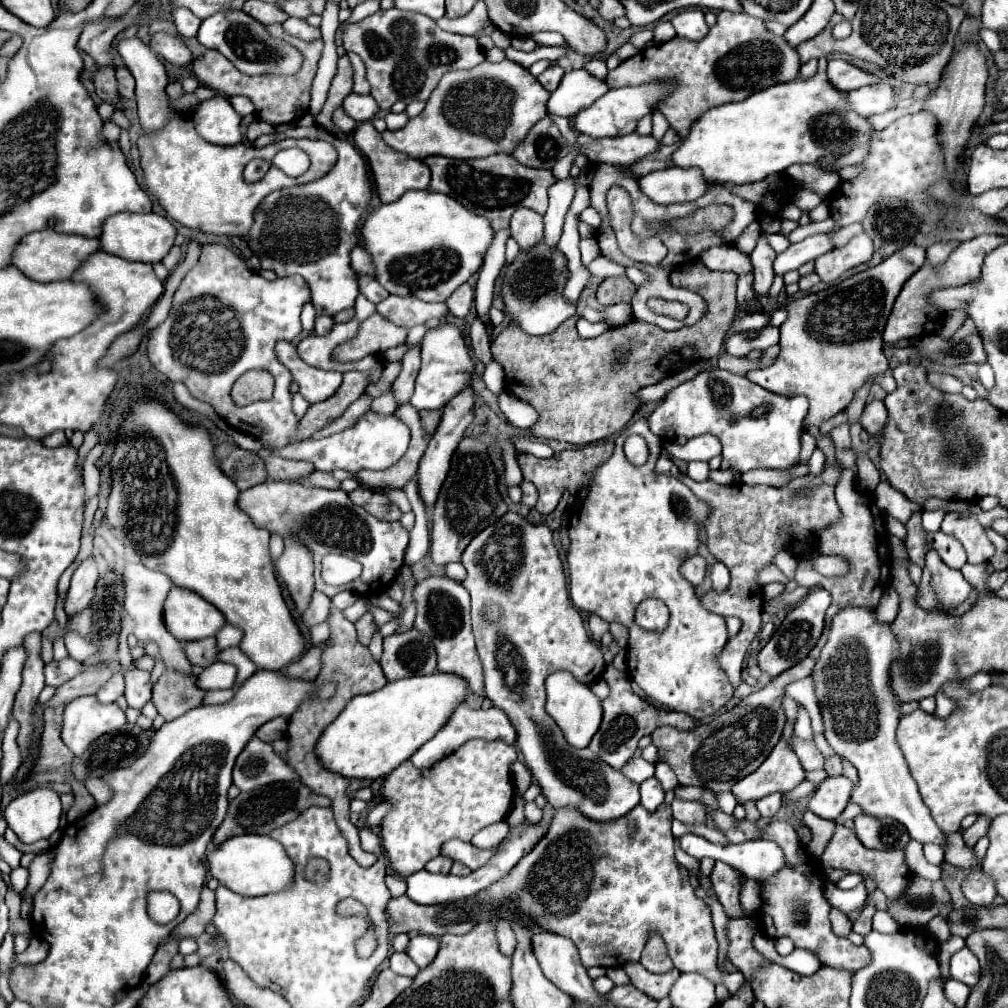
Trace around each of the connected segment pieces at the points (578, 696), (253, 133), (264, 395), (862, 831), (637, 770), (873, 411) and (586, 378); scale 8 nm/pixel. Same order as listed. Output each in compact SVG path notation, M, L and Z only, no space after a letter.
M557 671L553 673L547 681L547 713L555 719L555 723L559 725L559 729L565 735L565 741L577 749L585 749L589 745L589 741L593 739L593 735L597 733L599 725L601 725L601 703L599 699L593 695L593 691L585 685L581 685L573 675L569 675L567 671Z
M255 119L255 121L249 125L249 129L247 129L247 141L249 141L249 143L255 143L255 139L257 139L259 135L273 133L273 131L275 131L273 125L267 125L267 123L261 123L259 119Z
M247 371L235 381L231 389L231 397L239 405L269 399L271 395L273 395L273 379L267 371Z
M857 815L853 821L859 841L869 849L877 847L879 851L891 851L891 849L903 849L909 843L907 829L893 819Z
M633 757L633 759L621 769L621 773L623 773L627 779L633 779L635 783L643 783L645 779L653 777L655 765L649 763L649 761L645 761L643 757Z
M883 401L867 403L859 423L873 439L879 439L879 435L883 435L883 427L887 423L887 409L885 409Z
M701 261L681 265L679 269L671 273L671 285L699 293L707 303L705 315L695 325L665 331L657 325L629 319L625 325L611 327L611 331L595 339L579 339L575 321L565 321L543 337L527 335L511 323L491 341L493 359L505 371L505 389L531 403L539 413L539 421L530 429L535 437L573 445L609 439L631 421L637 411L637 401L633 401L633 397L641 387L655 385L677 373L679 363L719 355L738 309L737 275L709 271Z

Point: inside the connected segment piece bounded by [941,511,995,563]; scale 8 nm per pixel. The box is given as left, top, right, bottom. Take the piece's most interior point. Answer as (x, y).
(966, 528)

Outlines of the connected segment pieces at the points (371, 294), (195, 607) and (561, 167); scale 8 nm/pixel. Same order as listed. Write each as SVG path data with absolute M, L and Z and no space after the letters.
M357 273L357 283L359 283L359 293L365 295L368 300L377 304L381 301L381 298L387 298L389 296L388 291L385 291L377 279L373 279L371 275L367 273Z
M171 587L163 605L163 619L167 631L181 643L213 637L225 625L225 617L211 603L183 587Z
M569 153L569 155L565 155L561 161L557 161L555 167L553 167L553 175L555 175L557 179L567 179L567 177L569 177L569 169L571 169L573 159L575 159L573 153Z

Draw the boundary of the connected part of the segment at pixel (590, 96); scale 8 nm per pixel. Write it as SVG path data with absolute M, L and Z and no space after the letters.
M583 69L565 73L559 87L551 93L551 99L547 101L547 113L571 117L589 107L595 99L599 99L607 91L609 87L605 85L605 81L587 75L587 71Z

